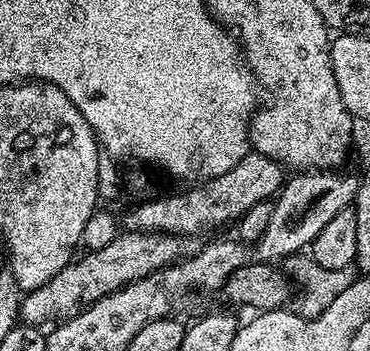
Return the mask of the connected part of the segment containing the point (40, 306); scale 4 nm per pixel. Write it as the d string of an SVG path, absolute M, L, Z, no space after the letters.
M118 232L110 244L99 251L91 251L94 258L89 258L83 253L86 262L81 262L79 257L75 257L78 266L74 266L74 270L66 269L66 274L56 272L56 276L52 276L48 284L25 291L20 302L21 321L27 326L42 328L42 318L50 318L50 314L58 314L58 310L70 310L70 306L78 306L82 298L94 302L113 290L119 290L121 286L148 277L154 270L170 266L173 262L179 261L178 242L180 238L177 234Z

